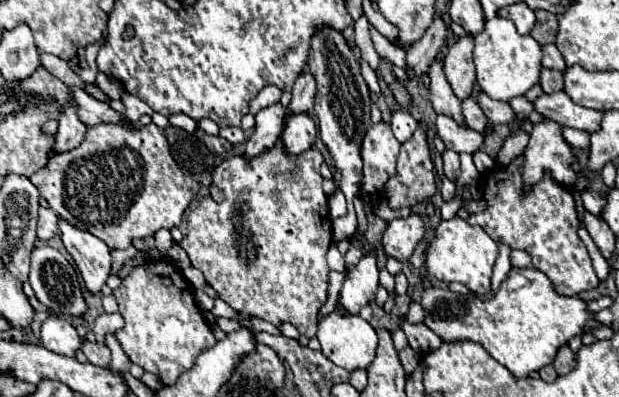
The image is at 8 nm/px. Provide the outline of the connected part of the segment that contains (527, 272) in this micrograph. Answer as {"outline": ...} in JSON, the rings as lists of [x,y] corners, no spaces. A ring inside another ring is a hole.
{"outline":[[[527,267],[517,269],[527,283],[519,289],[509,289],[507,281],[501,283],[497,293],[487,299],[475,293],[461,295],[451,289],[427,287],[421,291],[421,307],[425,311],[423,325],[441,337],[445,343],[479,343],[497,363],[509,369],[517,379],[527,377],[531,371],[539,371],[555,359],[555,353],[571,337],[581,335],[585,327],[597,327],[591,319],[587,303],[579,297],[557,295],[545,273]]]}

